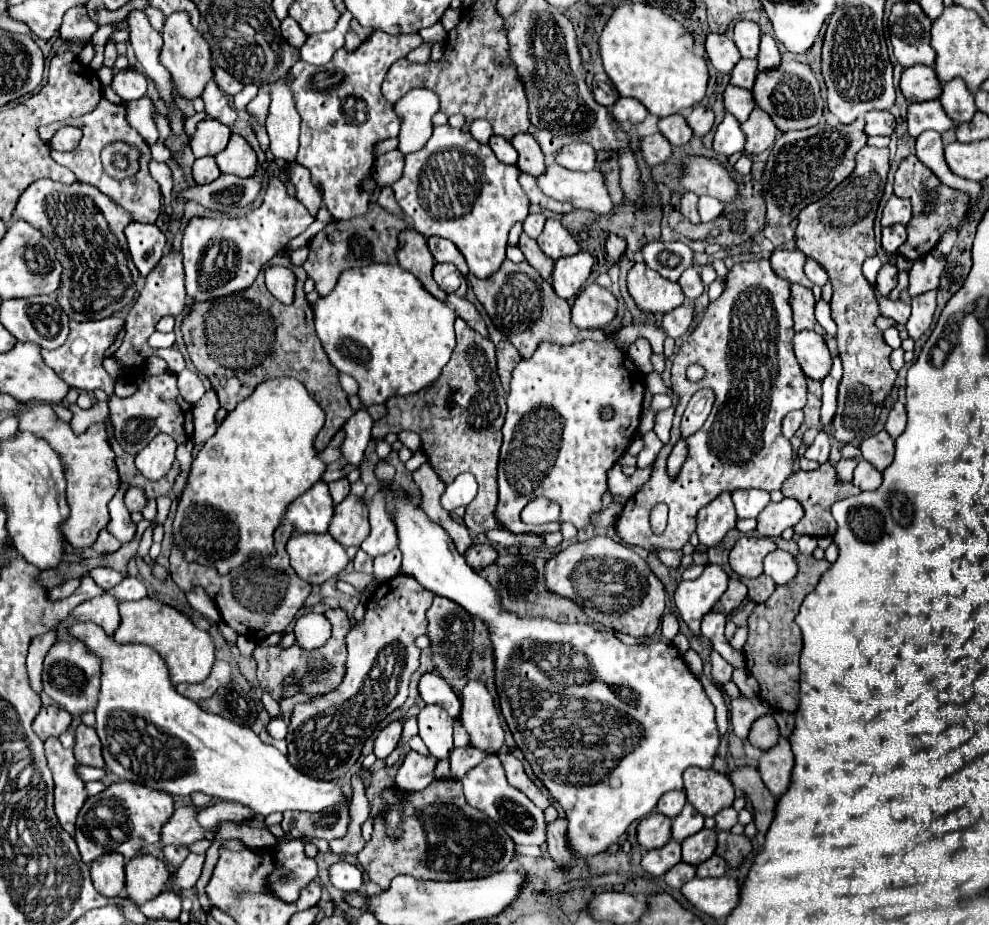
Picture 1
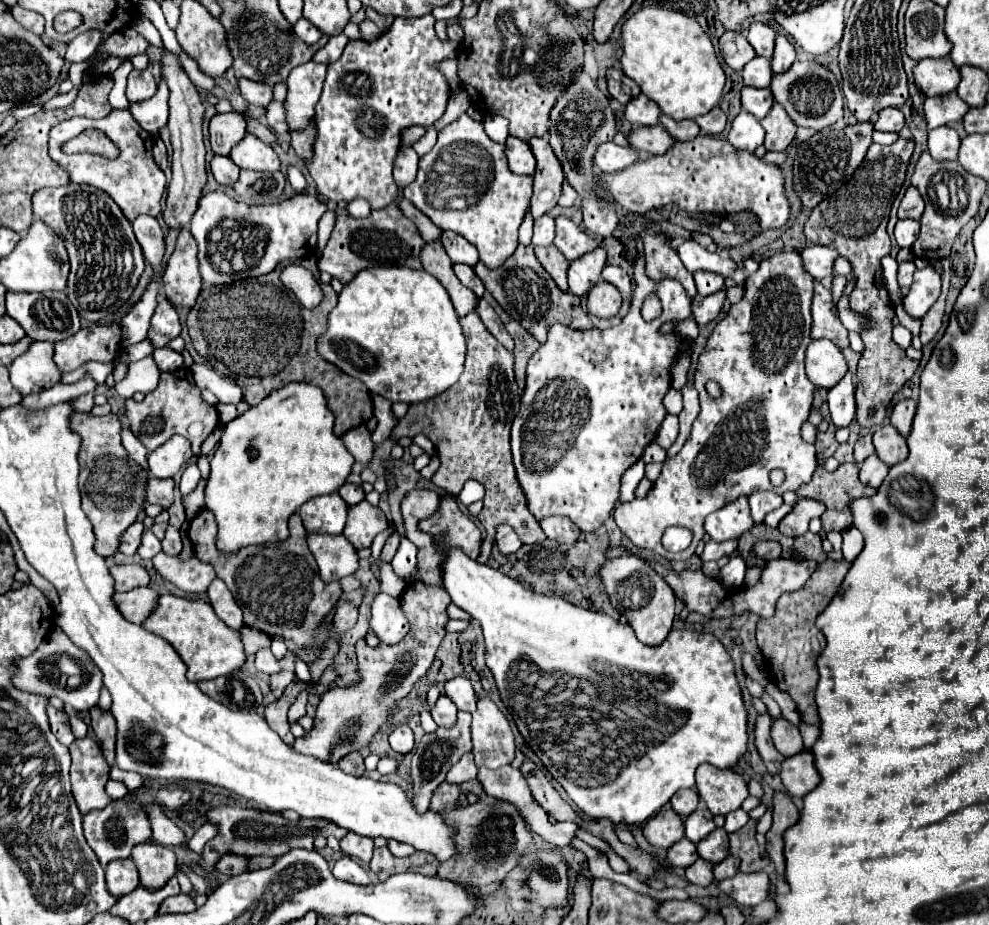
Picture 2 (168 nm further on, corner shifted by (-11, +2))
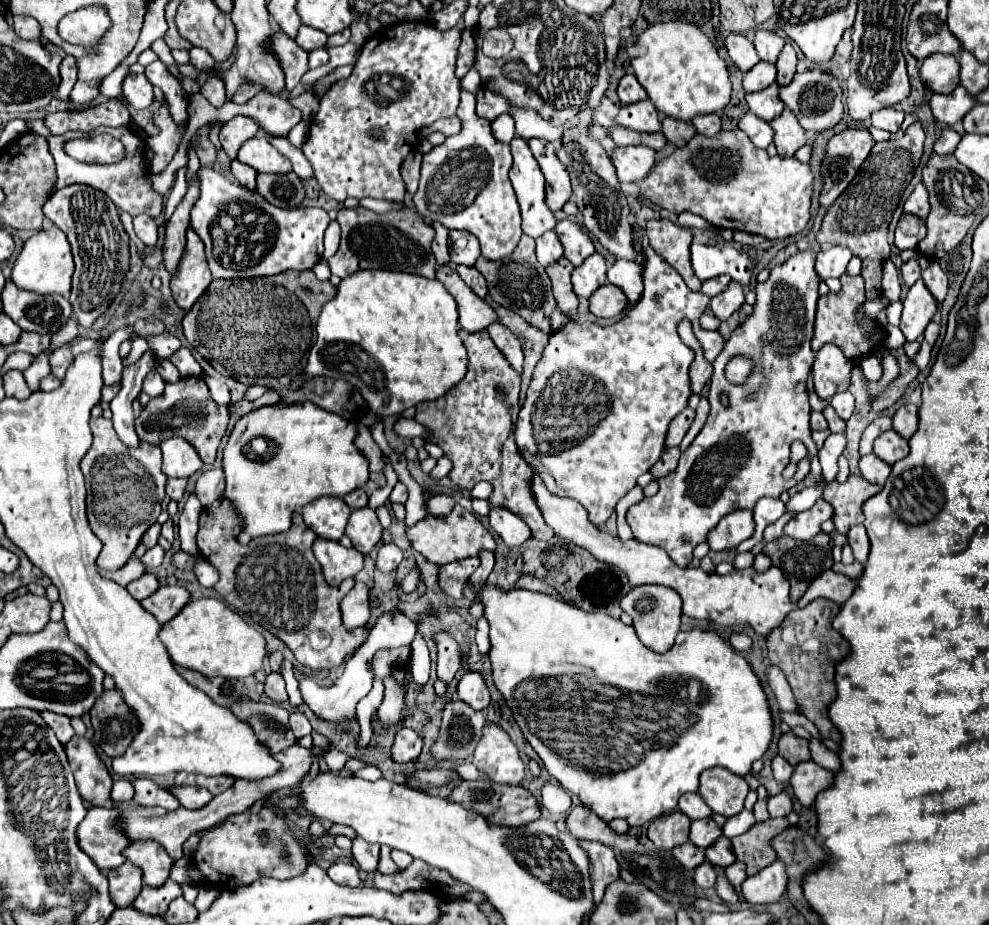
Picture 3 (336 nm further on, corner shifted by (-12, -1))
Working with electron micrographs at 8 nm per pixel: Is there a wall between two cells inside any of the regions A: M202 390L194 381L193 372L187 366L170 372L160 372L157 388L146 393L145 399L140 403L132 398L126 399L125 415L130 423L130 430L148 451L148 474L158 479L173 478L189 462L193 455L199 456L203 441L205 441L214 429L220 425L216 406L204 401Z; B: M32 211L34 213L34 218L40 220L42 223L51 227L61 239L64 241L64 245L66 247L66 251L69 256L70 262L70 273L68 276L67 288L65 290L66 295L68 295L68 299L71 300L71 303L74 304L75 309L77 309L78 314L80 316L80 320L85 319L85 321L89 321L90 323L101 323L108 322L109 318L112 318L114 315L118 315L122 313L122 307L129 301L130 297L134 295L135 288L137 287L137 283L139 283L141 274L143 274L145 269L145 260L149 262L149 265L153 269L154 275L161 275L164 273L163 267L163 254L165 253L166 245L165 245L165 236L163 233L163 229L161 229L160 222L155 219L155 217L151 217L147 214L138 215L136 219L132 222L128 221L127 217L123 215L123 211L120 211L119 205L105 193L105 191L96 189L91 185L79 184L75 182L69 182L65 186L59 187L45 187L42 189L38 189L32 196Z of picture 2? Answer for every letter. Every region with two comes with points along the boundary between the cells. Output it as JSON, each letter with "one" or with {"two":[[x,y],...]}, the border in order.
{"A":{"two":[[148,452],[160,446],[176,433],[187,440],[194,454]]},"B":{"two":[[132,222],[131,228],[140,246],[144,260]]}}

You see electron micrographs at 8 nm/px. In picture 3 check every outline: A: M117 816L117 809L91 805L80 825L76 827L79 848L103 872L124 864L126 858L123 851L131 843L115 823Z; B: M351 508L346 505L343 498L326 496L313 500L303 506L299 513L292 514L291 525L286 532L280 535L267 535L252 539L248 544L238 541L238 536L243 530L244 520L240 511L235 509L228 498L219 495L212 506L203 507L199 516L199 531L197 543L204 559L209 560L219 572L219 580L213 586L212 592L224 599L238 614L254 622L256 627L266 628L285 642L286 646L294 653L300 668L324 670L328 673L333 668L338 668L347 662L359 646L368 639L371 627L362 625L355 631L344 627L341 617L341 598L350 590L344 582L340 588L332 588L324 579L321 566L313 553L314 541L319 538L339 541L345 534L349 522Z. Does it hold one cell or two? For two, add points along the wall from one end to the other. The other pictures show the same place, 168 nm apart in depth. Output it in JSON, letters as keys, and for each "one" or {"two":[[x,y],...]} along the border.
{"A":"one","B":{"two":[[300,512],[303,521],[318,536]]}}

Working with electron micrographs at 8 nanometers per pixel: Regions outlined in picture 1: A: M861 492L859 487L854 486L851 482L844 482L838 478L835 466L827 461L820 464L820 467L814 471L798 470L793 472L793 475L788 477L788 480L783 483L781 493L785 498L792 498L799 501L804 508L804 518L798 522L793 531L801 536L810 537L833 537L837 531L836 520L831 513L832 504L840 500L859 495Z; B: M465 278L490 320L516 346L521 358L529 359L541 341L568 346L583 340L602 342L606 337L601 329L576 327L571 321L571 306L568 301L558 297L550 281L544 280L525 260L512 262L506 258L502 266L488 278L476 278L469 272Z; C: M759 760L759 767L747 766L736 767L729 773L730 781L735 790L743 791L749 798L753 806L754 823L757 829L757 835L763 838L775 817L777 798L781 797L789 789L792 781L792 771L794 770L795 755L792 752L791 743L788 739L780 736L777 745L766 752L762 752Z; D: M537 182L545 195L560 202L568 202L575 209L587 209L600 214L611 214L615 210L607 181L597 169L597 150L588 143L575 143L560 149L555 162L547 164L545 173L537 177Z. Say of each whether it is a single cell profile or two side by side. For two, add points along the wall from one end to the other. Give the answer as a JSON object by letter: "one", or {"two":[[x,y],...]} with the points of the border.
{"A":"one","B":"one","C":{"two":[[757,769],[765,786],[777,797]]},"D":{"two":[[554,162],[558,162],[572,170],[586,171],[596,168]]}}

